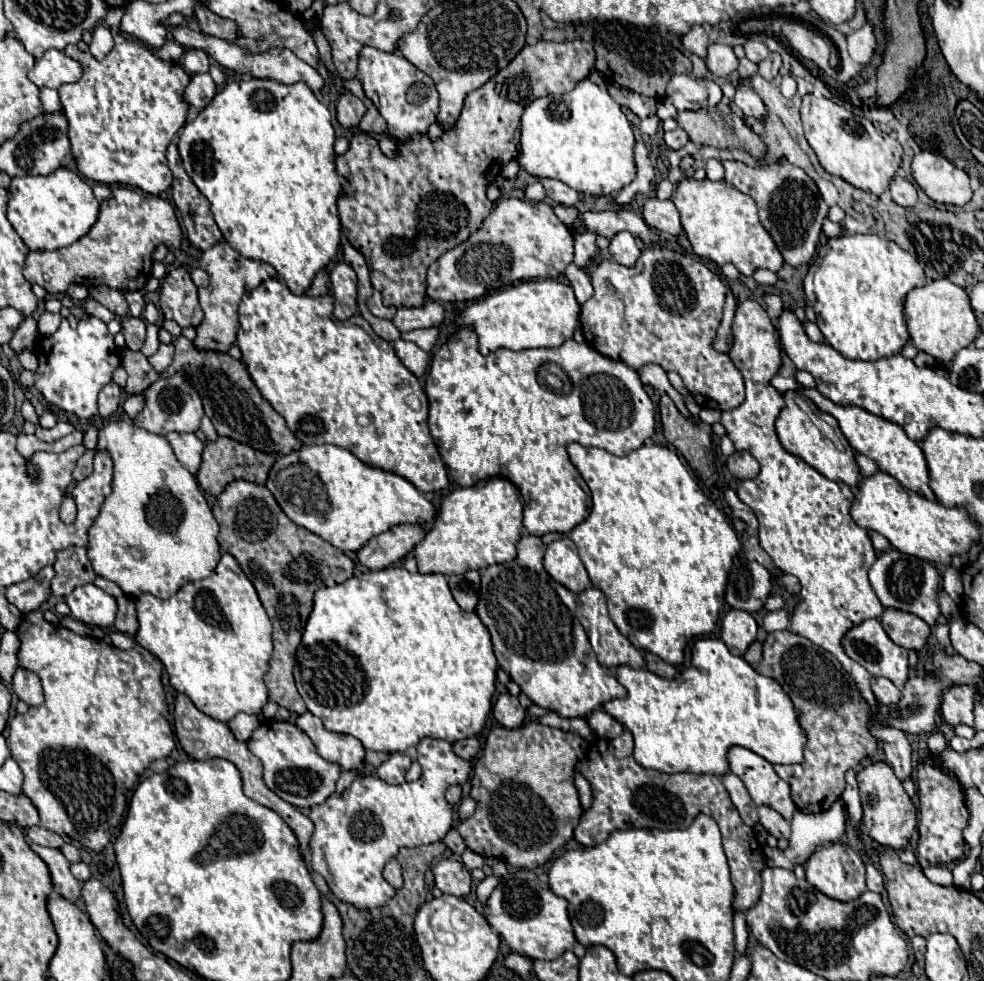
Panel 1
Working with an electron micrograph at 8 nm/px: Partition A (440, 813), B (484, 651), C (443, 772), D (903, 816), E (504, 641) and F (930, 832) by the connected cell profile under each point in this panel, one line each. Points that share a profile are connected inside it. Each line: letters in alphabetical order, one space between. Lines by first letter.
A C
B
D
E
F

